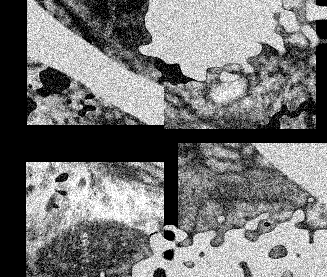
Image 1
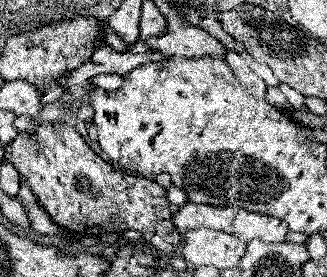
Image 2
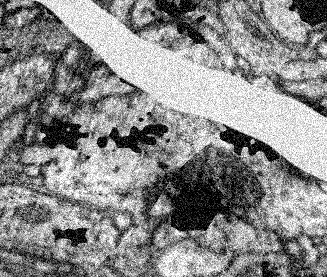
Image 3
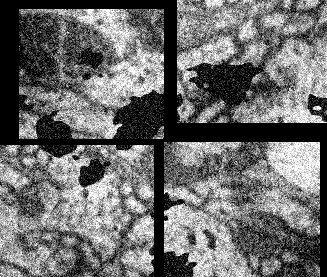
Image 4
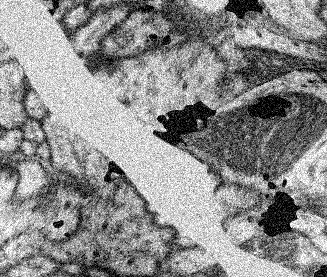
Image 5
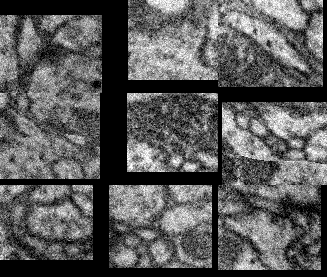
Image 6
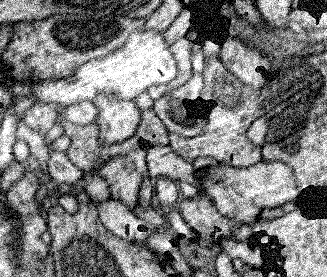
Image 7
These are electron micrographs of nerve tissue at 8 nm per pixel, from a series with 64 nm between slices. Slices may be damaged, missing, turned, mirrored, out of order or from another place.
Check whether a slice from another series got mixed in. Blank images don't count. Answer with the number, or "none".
7

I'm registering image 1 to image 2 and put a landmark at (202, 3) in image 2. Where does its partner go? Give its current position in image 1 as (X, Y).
(106, 1)

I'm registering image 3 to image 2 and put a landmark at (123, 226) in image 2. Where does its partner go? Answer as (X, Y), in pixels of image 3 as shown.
(73, 256)

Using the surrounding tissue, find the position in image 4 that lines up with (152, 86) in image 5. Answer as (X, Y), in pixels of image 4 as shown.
(316, 64)

